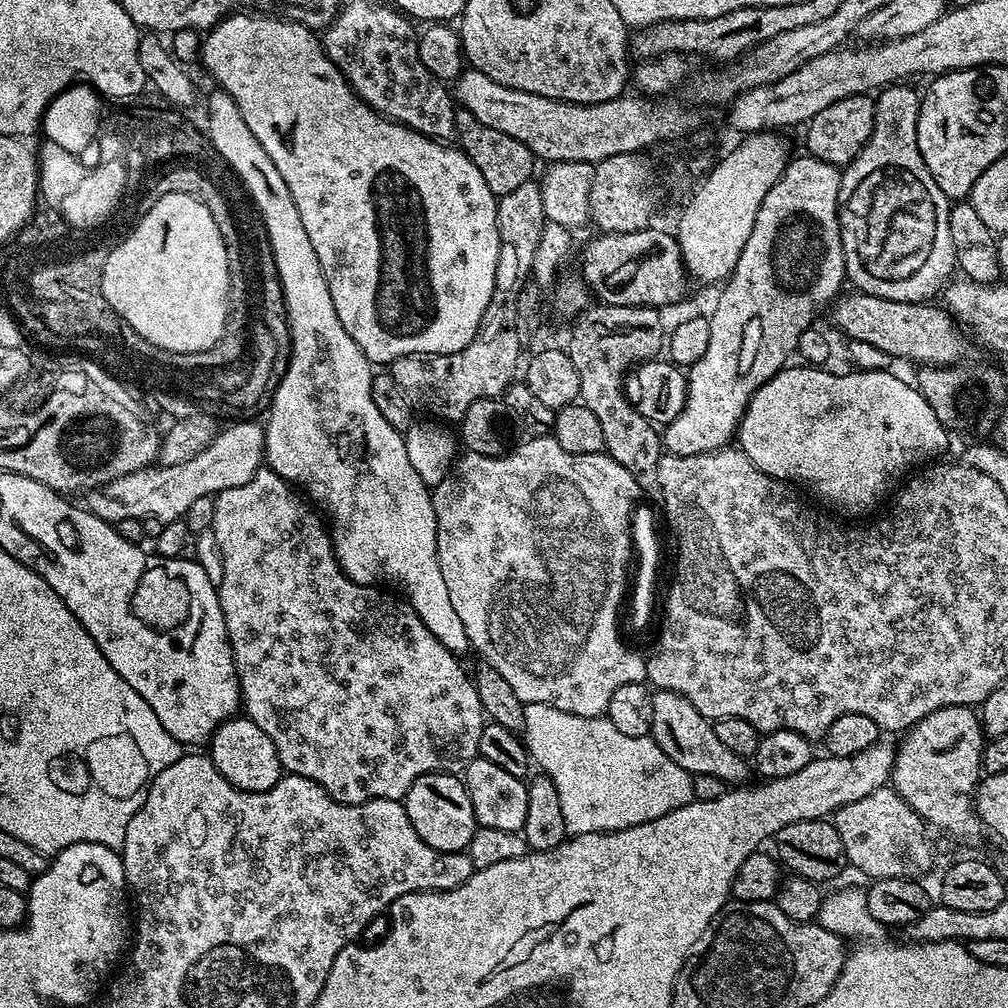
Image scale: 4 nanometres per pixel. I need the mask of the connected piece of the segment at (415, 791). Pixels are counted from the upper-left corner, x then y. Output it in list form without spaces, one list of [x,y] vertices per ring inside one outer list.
[[[451,772],[422,774],[412,783],[402,803],[418,838],[422,838],[422,842],[426,842],[426,846],[434,846],[434,850],[463,852],[467,849],[472,835],[476,833],[478,825],[474,818],[474,806],[470,806],[470,794],[465,790],[463,779],[459,775]]]

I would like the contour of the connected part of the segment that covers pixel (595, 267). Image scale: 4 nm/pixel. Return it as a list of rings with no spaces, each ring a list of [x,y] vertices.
[[[656,227],[626,234],[596,234],[585,246],[580,256],[579,275],[599,303],[664,310],[667,304],[676,304],[687,294],[680,244],[671,231],[663,232]]]

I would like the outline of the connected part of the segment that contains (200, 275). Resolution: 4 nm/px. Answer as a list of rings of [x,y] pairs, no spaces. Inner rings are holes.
[[[186,193],[166,194],[160,201],[155,202],[154,206],[136,224],[136,227],[129,233],[124,240],[106,258],[105,268],[102,270],[101,286],[103,292],[108,292],[106,302],[112,304],[113,309],[120,316],[128,320],[130,326],[136,328],[138,334],[144,336],[150,343],[159,344],[162,350],[176,352],[195,352],[202,354],[206,351],[210,343],[224,335],[225,319],[225,295],[226,295],[226,269],[225,255],[222,235],[216,231],[214,218],[211,217],[210,210],[203,205],[203,202]]]

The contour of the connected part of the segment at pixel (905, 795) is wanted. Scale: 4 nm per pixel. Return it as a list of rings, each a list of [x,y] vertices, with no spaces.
[[[946,706],[926,714],[903,736],[904,749],[899,749],[892,767],[891,787],[933,829],[941,828],[964,840],[982,832],[973,796],[982,779],[980,763],[986,743],[979,715],[968,706]]]

